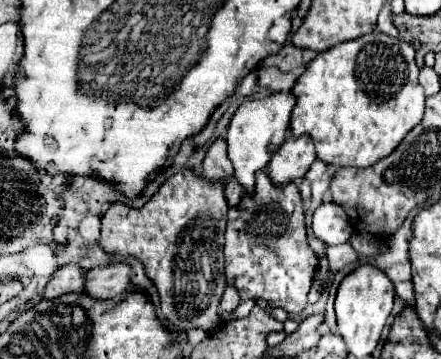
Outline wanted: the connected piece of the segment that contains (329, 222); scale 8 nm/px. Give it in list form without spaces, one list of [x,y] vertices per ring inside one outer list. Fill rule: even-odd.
[[[334,201],[322,203],[314,211],[312,219],[312,231],[318,239],[322,239],[328,245],[340,245],[346,243],[352,235],[352,227],[348,223],[348,215],[342,211],[342,207]]]

